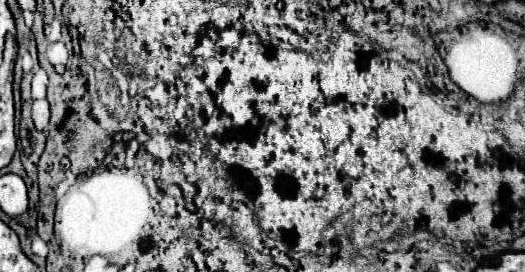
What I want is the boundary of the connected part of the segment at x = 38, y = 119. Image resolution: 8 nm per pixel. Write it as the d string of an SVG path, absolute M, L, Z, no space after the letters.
M47 99L33 101L33 123L39 131L45 131L47 123L49 123L49 101Z

